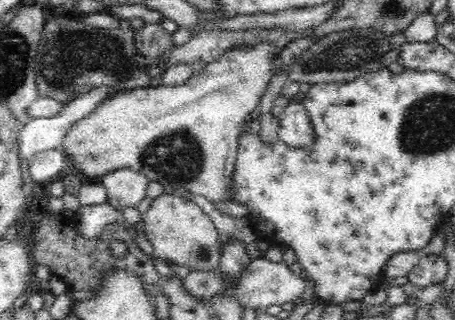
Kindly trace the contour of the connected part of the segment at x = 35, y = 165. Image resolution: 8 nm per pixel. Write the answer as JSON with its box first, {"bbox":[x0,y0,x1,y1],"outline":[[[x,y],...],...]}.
{"bbox":[29,149,65,186],"outline":[[[57,149],[44,150],[29,160],[30,176],[36,184],[47,186],[65,171],[65,158]]]}

